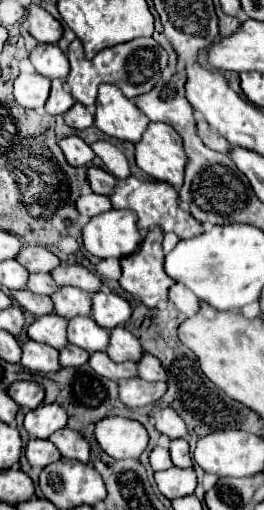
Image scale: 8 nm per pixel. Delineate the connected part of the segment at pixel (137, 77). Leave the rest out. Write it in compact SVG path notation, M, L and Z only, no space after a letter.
M138 37L138 39L132 39L128 43L108 47L104 51L100 51L92 59L92 63L88 59L84 59L82 43L78 39L74 39L70 43L66 55L70 59L70 75L66 79L66 83L70 85L70 93L78 103L86 105L88 109L94 107L96 89L102 83L116 85L128 99L134 99L134 97L138 97L142 93L148 93L162 79L162 75L160 75L162 67L166 67L166 63L168 63L166 51L152 37Z

